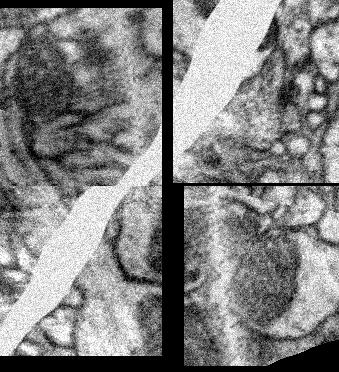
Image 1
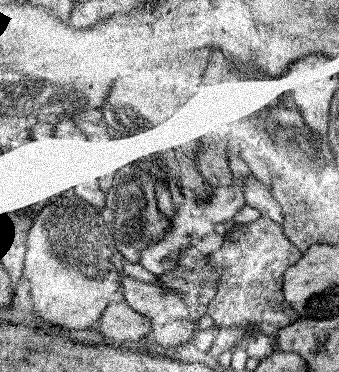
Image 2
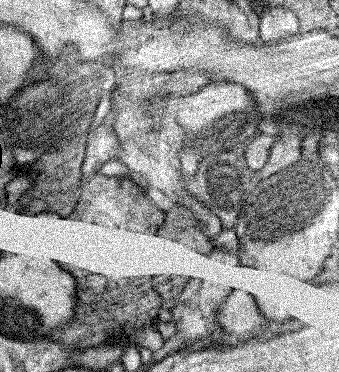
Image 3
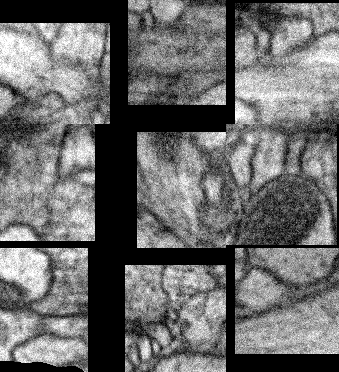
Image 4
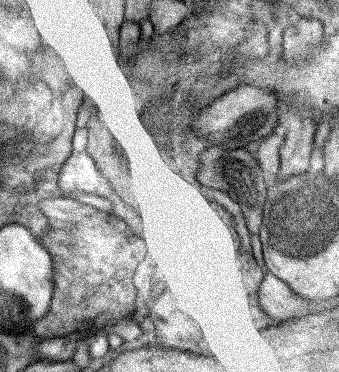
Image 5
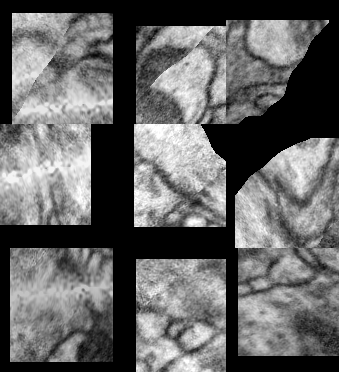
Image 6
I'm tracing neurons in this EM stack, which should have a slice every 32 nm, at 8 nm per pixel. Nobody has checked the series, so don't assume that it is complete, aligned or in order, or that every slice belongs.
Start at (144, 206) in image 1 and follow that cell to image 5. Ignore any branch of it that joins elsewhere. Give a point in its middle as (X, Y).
(241, 116)

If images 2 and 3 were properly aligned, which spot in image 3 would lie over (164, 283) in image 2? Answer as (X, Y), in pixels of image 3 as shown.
(204, 245)

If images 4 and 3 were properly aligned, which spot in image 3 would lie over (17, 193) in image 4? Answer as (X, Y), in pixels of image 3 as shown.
(46, 190)

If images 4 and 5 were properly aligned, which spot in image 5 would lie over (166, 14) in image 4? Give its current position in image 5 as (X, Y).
(165, 20)

